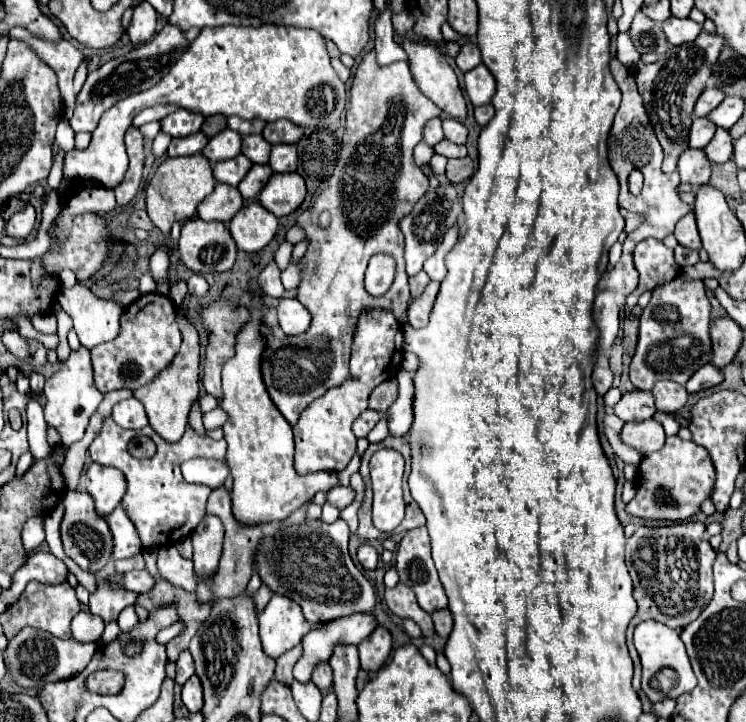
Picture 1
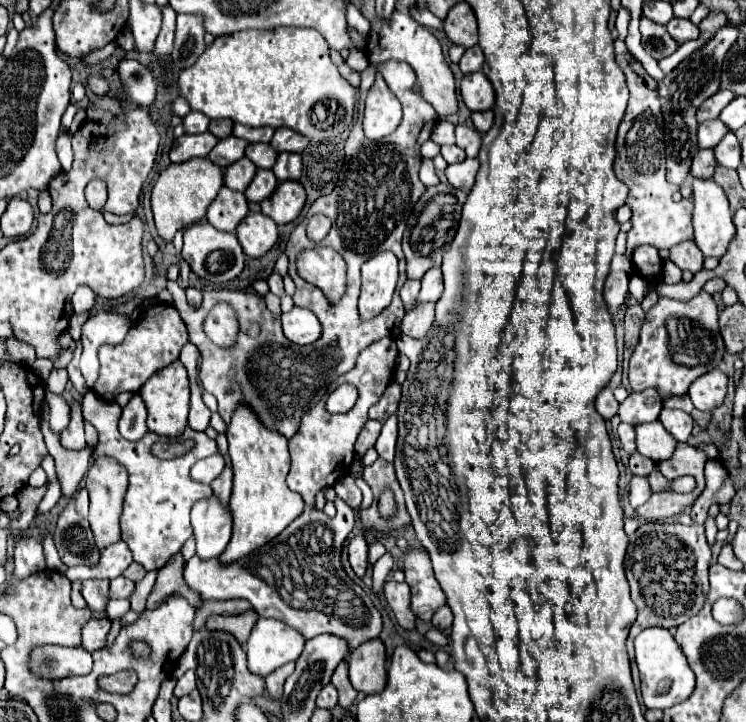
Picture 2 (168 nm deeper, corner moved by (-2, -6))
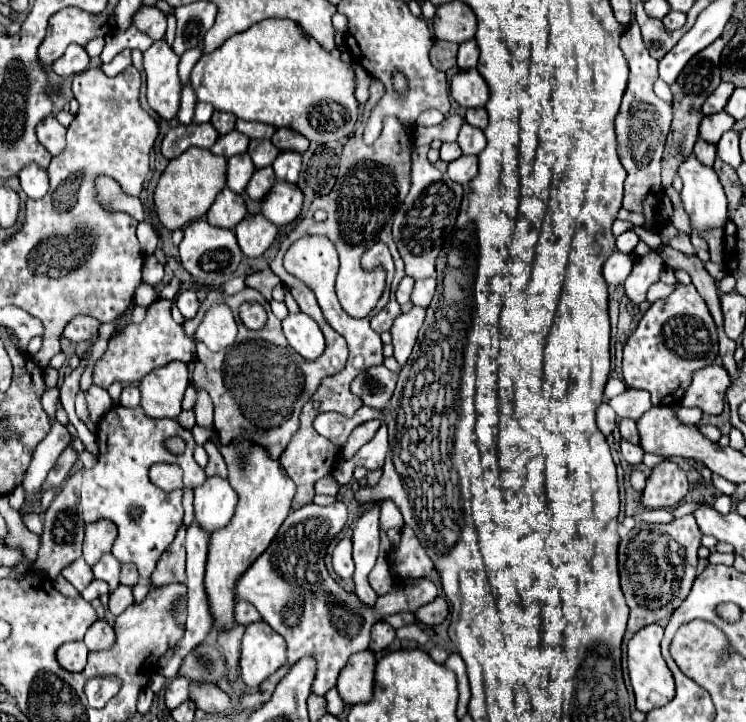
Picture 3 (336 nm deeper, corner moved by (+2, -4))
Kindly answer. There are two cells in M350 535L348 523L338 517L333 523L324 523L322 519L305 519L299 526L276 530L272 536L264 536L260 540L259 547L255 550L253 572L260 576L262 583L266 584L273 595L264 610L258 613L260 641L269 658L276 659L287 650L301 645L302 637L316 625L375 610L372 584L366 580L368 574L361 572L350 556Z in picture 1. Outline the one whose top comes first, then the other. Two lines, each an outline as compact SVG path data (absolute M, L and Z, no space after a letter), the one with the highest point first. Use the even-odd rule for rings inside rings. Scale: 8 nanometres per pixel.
M339 517L333 523L305 519L299 526L276 530L272 536L262 537L256 547L253 572L272 595L287 596L300 607L304 619L313 627L356 613L372 612L375 610L372 584L368 584L368 574L361 572L350 556L350 535L348 523Z
M274 594L258 613L258 627L262 649L269 658L276 659L296 645L312 630L313 624L304 619L300 607L287 596Z

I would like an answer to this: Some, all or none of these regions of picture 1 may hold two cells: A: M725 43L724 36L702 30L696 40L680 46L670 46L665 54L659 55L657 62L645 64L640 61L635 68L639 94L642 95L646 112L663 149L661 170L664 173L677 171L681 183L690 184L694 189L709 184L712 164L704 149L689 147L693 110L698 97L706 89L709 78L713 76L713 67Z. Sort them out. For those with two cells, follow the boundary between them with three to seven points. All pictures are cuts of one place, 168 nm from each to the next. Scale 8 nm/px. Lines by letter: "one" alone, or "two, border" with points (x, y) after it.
A: two, border (688, 146), (676, 160), (677, 170)

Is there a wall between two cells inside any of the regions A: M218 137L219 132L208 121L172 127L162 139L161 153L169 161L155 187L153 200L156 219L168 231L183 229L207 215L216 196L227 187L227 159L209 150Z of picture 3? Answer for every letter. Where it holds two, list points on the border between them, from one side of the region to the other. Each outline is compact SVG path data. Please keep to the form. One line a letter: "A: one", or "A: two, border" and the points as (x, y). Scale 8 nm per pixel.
A: two, border (208, 149), (190, 146), (169, 160)

